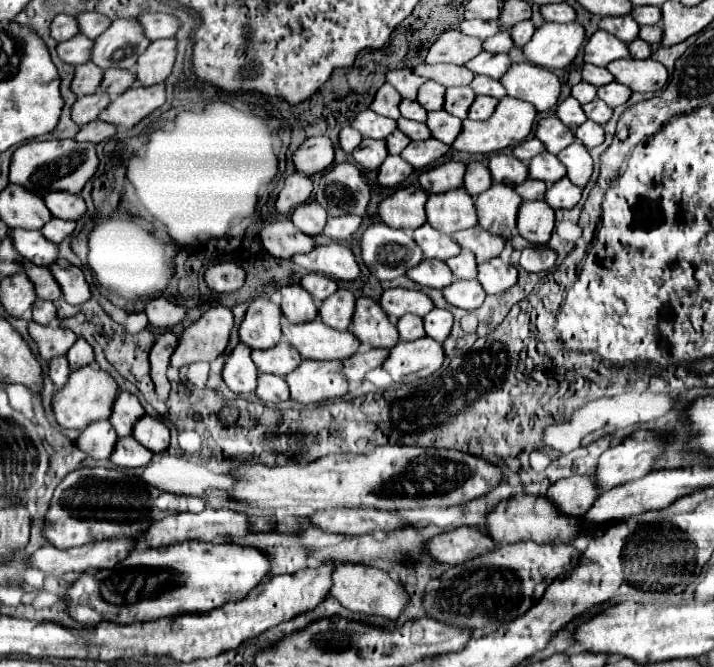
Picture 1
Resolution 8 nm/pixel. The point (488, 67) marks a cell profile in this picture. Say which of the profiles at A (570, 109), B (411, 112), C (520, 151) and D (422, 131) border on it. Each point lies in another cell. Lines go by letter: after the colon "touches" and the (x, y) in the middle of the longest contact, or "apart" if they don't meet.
A: apart
B: apart
C: apart
D: apart

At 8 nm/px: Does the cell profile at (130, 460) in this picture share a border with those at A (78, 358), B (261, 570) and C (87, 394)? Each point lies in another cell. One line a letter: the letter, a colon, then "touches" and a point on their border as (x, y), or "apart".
A: apart
B: apart
C: apart

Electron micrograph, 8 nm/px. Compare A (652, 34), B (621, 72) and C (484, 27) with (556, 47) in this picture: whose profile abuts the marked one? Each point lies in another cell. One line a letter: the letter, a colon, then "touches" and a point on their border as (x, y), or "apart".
A: apart
B: apart
C: apart

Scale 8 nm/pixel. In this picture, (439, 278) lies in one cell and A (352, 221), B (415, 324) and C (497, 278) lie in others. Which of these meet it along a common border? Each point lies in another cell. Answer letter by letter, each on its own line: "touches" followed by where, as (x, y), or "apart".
A: apart
B: apart
C: apart

